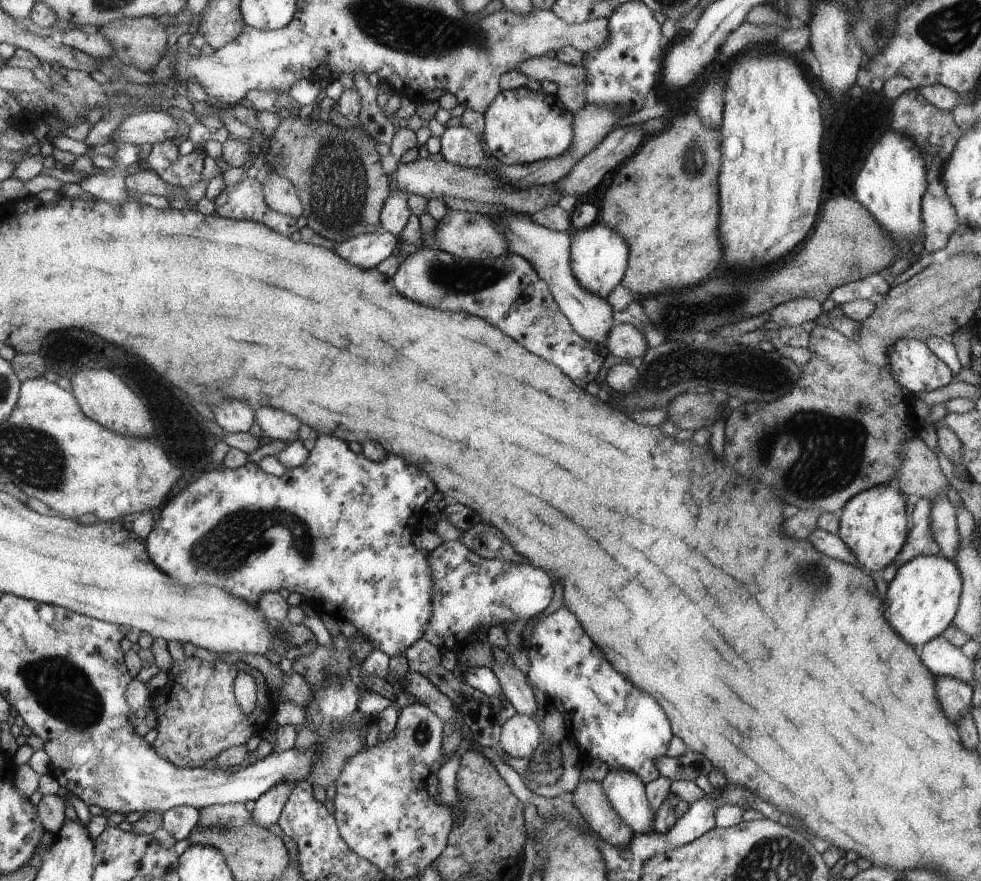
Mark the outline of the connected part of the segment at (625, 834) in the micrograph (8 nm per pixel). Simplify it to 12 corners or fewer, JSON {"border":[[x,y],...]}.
{"border":[[580,779],[569,799],[592,831],[616,846],[635,832],[600,781]]}

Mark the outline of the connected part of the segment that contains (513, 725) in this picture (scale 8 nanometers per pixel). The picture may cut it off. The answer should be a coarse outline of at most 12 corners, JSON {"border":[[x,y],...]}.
{"border":[[516,713],[501,728],[498,748],[527,762],[544,736]]}

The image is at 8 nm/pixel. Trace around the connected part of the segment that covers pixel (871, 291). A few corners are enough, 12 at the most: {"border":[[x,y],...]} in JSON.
{"border":[[884,274],[835,288],[837,306],[857,300],[877,305],[890,289]]}

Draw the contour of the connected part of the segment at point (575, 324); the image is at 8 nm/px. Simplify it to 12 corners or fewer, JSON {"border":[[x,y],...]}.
{"border":[[529,215],[493,218],[509,251],[549,283],[573,329],[604,347],[616,324],[606,299],[569,266],[572,233]]}

